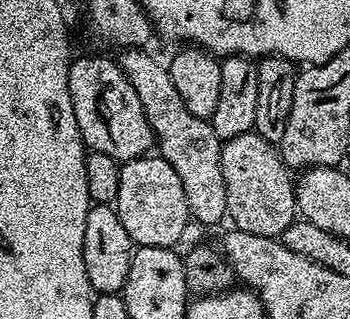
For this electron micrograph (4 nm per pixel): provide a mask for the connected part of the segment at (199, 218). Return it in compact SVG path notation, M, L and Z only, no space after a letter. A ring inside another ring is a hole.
M125 48L120 51L119 65L121 71L131 80L131 88L135 88L135 96L139 96L139 104L143 104L143 112L153 129L156 149L160 157L175 168L175 173L183 183L183 196L187 196L187 208L194 223L202 222L205 226L213 226L216 222L225 222L229 209L227 208L227 184L223 184L223 164L221 163L222 139L215 136L212 121L194 116L183 104L175 84L171 80L168 69L161 66L149 55L145 48Z

